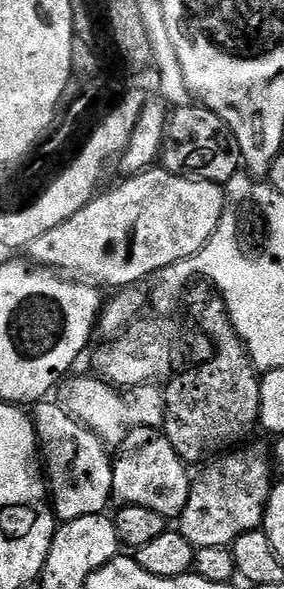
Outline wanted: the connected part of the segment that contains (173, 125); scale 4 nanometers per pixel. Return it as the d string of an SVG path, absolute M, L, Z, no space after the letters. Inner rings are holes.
M203 106L195 107L180 108L173 116L171 113L167 117L159 163L171 176L185 176L191 180L209 180L221 186L227 185L237 179L236 171L242 168L238 142L226 122L218 118L218 114Z

